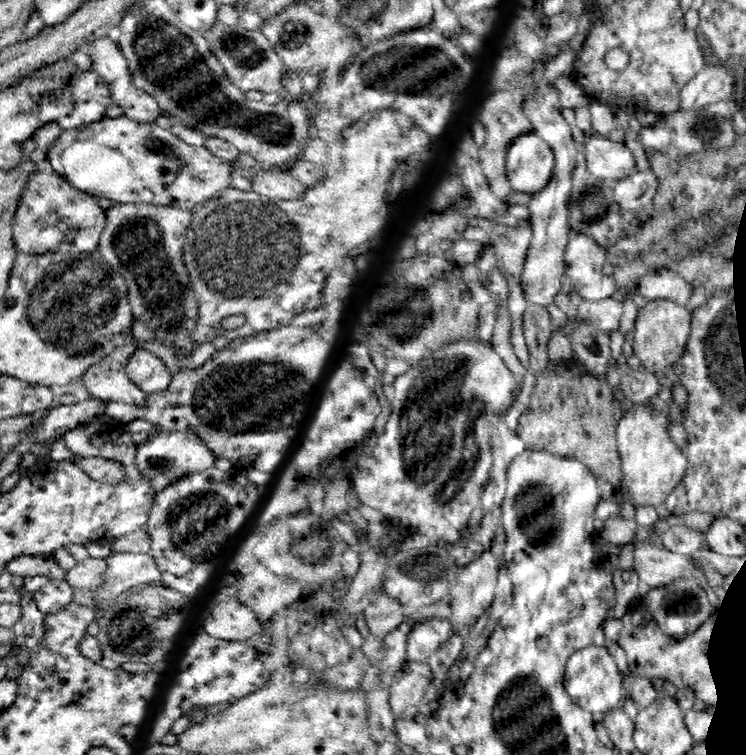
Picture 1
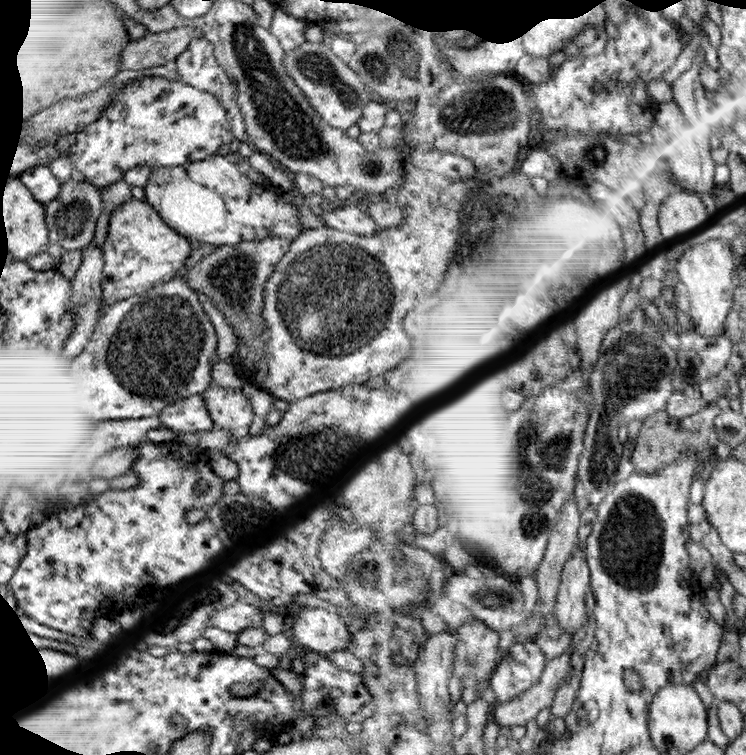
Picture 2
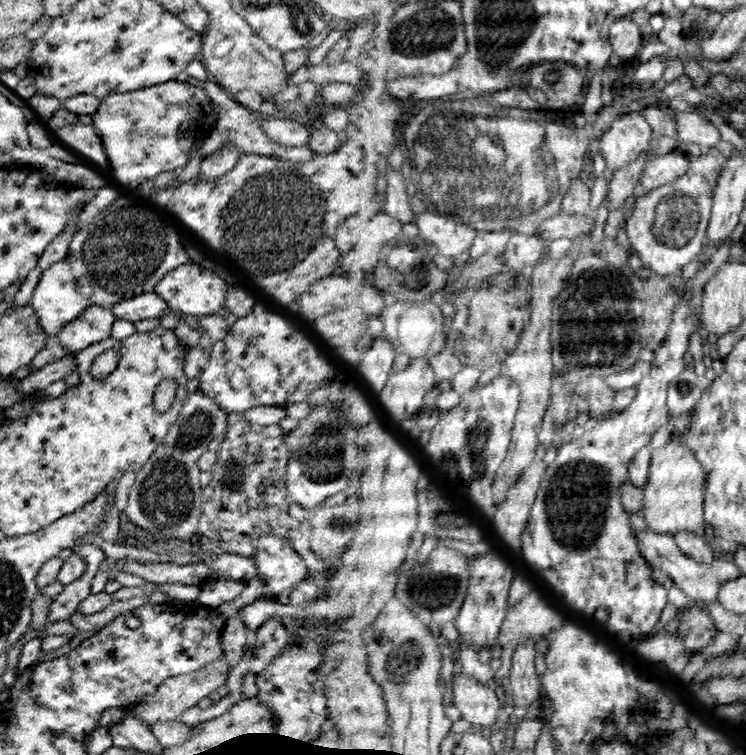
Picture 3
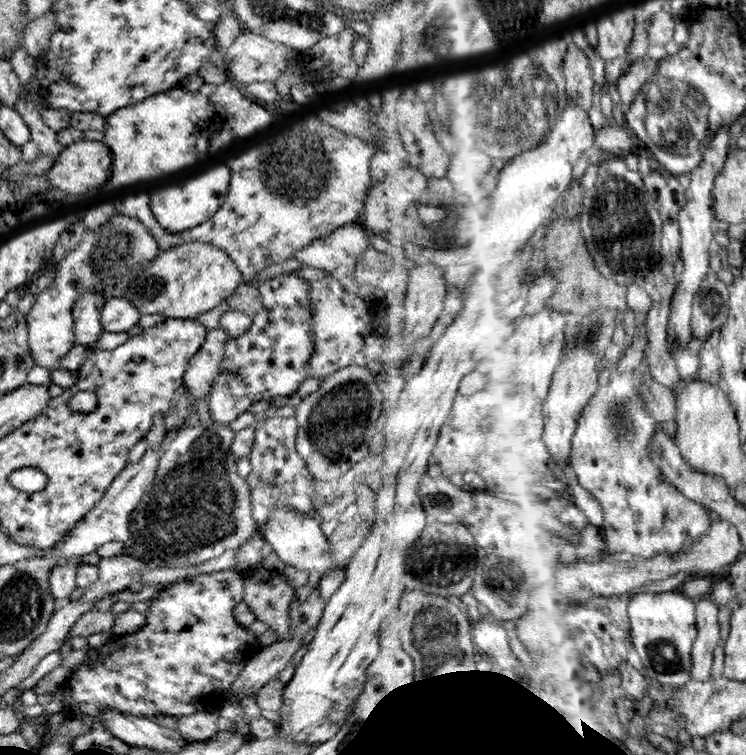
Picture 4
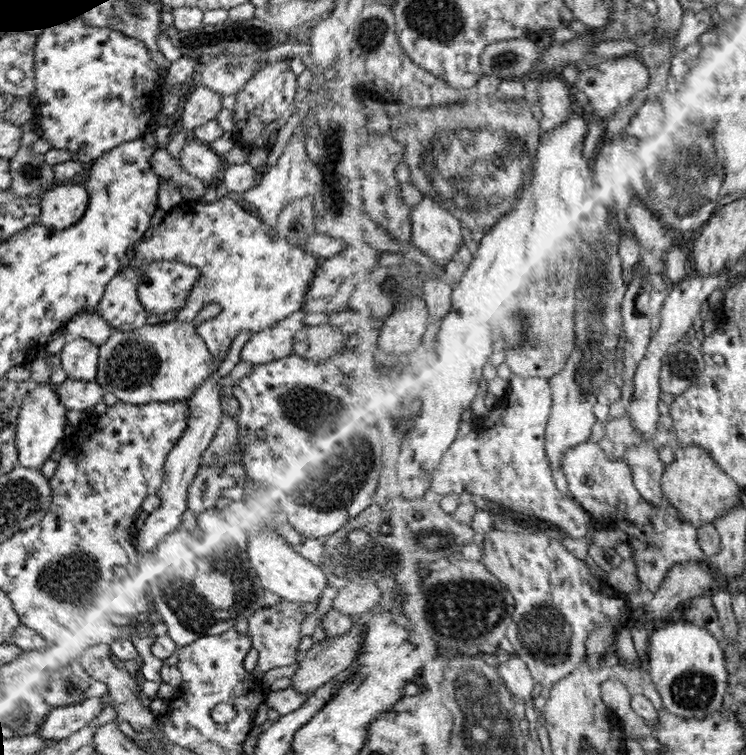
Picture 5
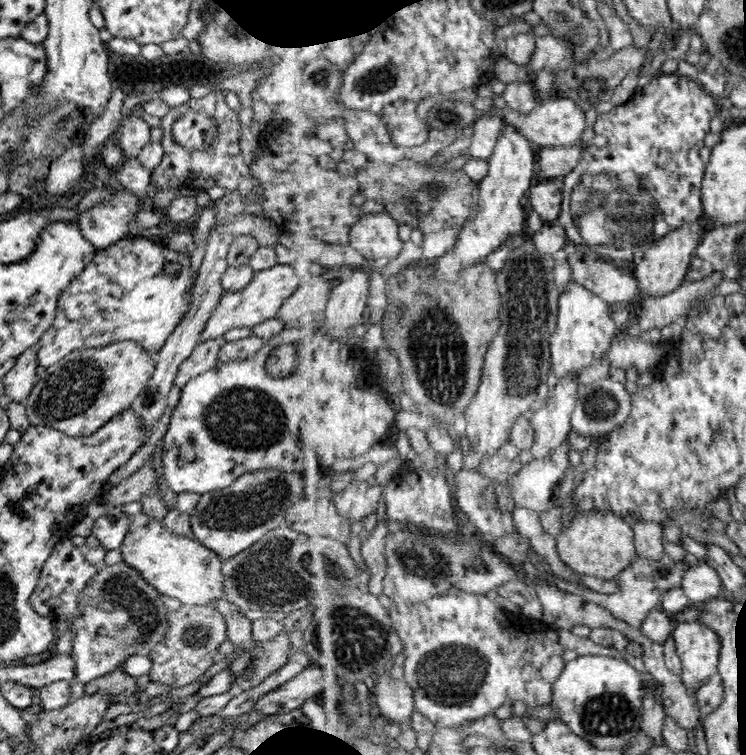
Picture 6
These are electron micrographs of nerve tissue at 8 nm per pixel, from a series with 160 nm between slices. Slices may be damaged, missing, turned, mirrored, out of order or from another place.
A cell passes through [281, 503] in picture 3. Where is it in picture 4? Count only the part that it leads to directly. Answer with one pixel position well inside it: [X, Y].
[278, 475]

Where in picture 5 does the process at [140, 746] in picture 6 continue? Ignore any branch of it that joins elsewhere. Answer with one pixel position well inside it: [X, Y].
[213, 670]

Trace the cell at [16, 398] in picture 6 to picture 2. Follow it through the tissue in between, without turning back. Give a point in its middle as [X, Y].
[106, 435]

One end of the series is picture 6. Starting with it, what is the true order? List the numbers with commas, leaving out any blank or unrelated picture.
6, 5, 4, 3, 2, 1

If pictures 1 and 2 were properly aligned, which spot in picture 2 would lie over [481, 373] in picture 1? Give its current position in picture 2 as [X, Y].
[594, 408]

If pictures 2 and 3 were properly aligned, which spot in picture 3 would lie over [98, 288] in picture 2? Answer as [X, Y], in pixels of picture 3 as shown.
[73, 191]

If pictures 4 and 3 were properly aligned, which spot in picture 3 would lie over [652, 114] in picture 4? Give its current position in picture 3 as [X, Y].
[656, 206]

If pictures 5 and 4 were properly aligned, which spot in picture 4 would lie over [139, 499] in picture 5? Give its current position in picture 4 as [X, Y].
[141, 418]

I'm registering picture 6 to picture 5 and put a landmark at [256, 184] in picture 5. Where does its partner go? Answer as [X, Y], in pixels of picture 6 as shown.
[208, 210]

